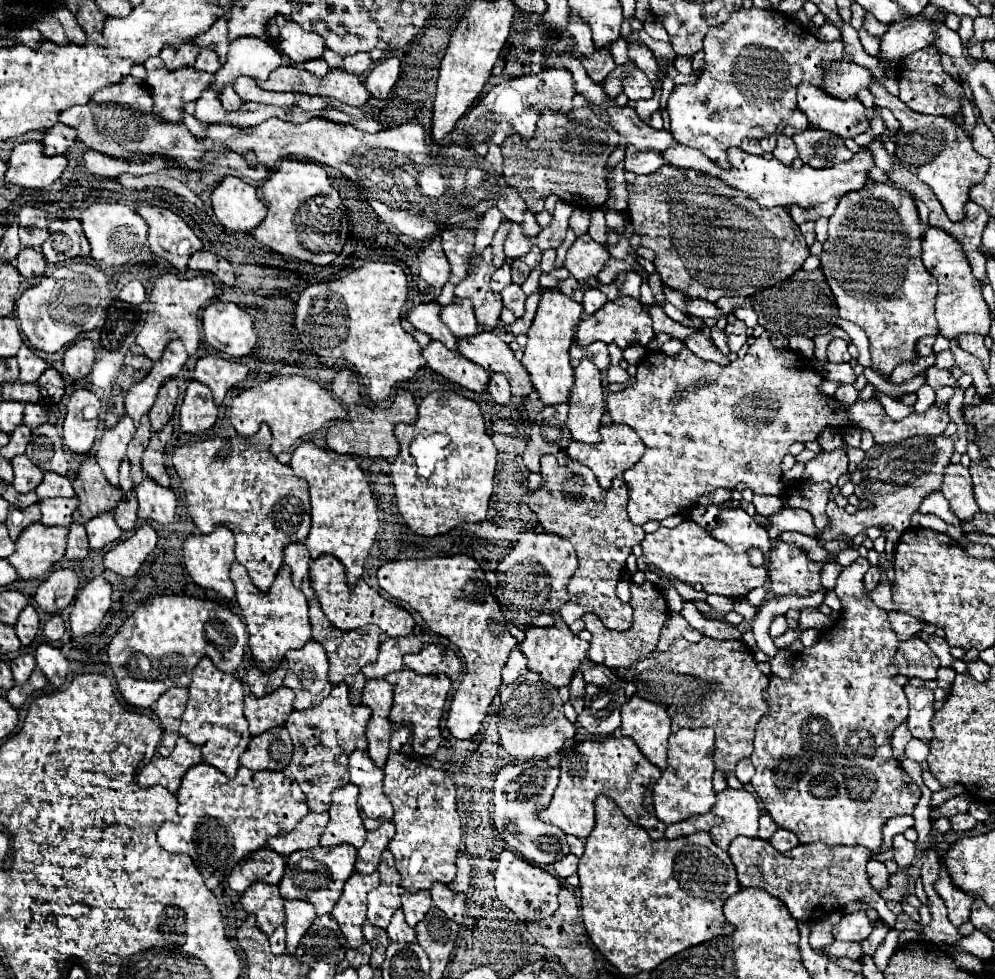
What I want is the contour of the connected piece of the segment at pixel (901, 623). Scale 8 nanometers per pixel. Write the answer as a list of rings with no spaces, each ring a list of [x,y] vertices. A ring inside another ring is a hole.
[[[887,611],[887,613],[889,613],[891,627],[895,629],[899,641],[903,641],[903,637],[911,637],[911,635],[915,635],[915,633],[921,631],[921,623],[915,617],[899,613],[899,611]]]

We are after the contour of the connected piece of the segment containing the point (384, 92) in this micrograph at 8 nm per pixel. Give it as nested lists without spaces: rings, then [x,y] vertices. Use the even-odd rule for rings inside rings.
[[[387,57],[383,61],[379,61],[367,75],[365,85],[371,91],[373,97],[377,99],[385,99],[391,91],[391,87],[395,85],[399,77],[399,59],[397,57]]]

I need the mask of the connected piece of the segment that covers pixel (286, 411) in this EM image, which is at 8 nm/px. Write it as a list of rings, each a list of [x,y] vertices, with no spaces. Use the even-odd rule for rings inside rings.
[[[298,375],[272,376],[269,381],[259,383],[257,387],[241,391],[231,401],[231,425],[241,437],[255,435],[259,425],[267,423],[273,433],[273,441],[279,443],[283,449],[293,447],[297,439],[317,431],[327,421],[335,419],[347,419],[347,411],[343,409],[343,405],[319,383]]]

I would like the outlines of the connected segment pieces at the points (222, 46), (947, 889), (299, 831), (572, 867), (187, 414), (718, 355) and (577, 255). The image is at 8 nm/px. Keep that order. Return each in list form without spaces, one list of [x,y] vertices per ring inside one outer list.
[[[219,17],[211,25],[211,29],[207,29],[201,35],[197,35],[193,39],[193,43],[199,45],[199,47],[213,47],[219,53],[219,59],[223,63],[225,57],[227,57],[227,51],[229,51],[229,43],[231,43],[229,41],[229,33],[227,33],[227,19],[225,17]]]
[[[941,861],[941,871],[939,871],[939,879],[935,881],[935,891],[937,895],[945,901],[947,911],[949,911],[949,921],[959,927],[963,923],[969,921],[969,909],[971,909],[971,901],[975,899],[971,893],[963,893],[959,891],[959,887],[953,885],[951,877],[947,875],[947,867]]]
[[[309,811],[293,831],[269,837],[267,847],[281,853],[283,857],[287,857],[287,855],[291,855],[293,851],[299,851],[299,849],[313,849],[313,847],[319,845],[319,835],[323,833],[327,821],[329,821],[327,811],[325,813]]]
[[[569,853],[569,855],[565,855],[561,861],[555,863],[555,873],[557,873],[561,879],[565,879],[565,877],[577,873],[577,863],[579,863],[579,857],[575,857],[573,853]]]
[[[189,381],[183,405],[179,409],[179,425],[185,433],[207,431],[217,419],[217,407],[213,403],[211,389],[199,381]]]
[[[702,331],[694,332],[684,340],[684,344],[697,357],[705,361],[712,361],[720,365],[729,365],[730,360],[715,346],[713,340]]]
[[[588,233],[575,239],[565,257],[565,267],[579,283],[585,283],[589,275],[597,275],[607,263],[609,251],[601,243],[595,243]]]

